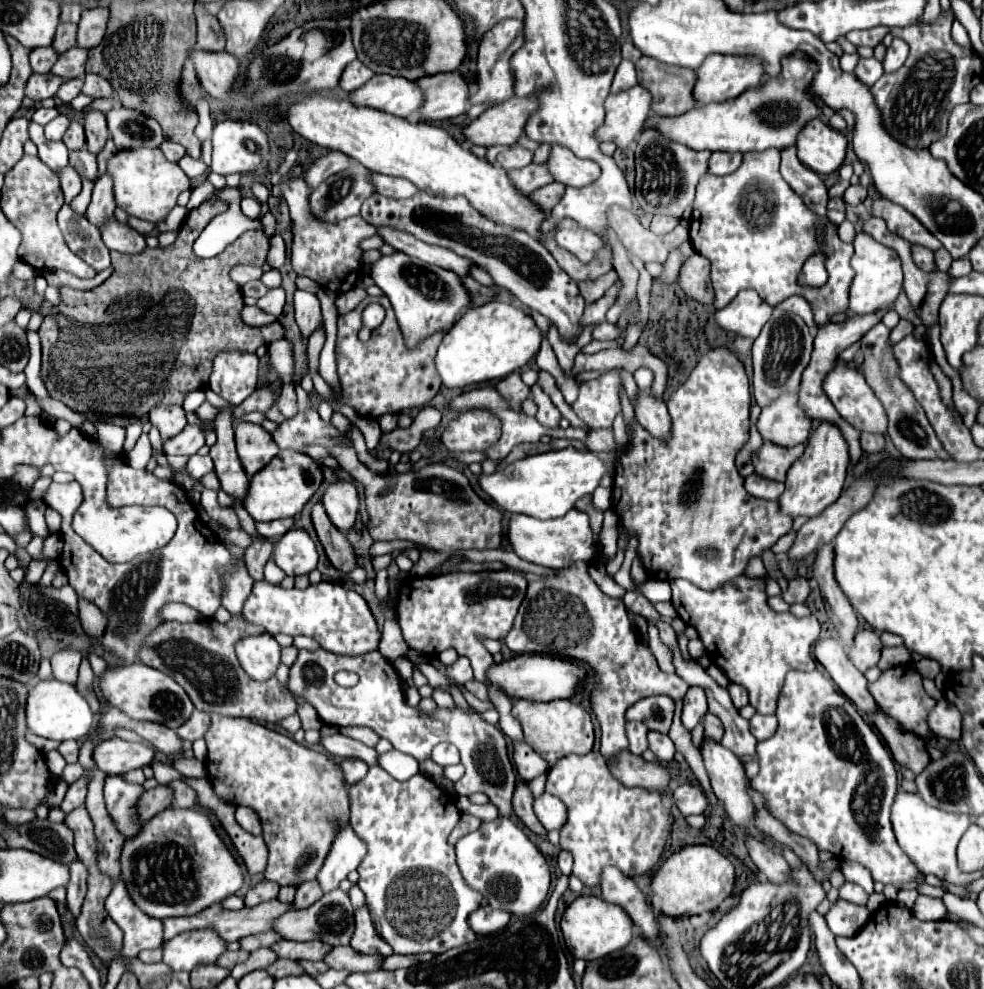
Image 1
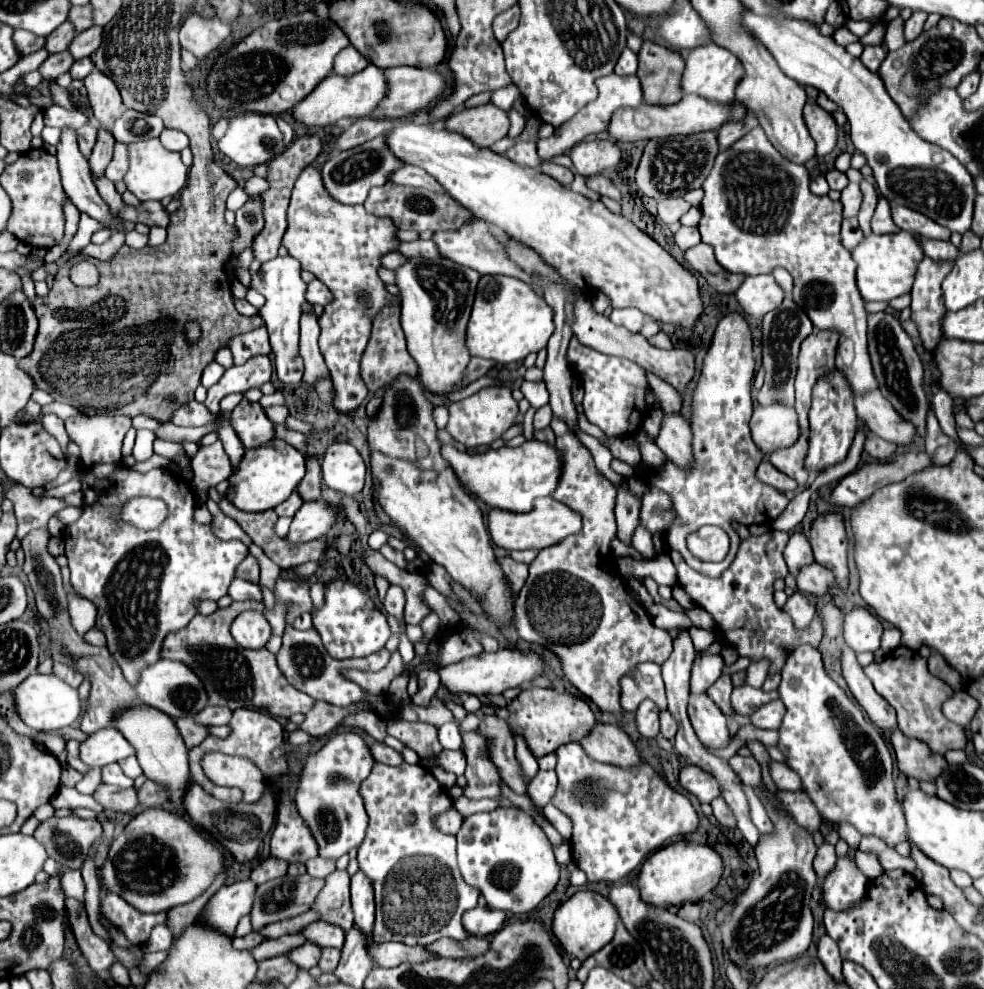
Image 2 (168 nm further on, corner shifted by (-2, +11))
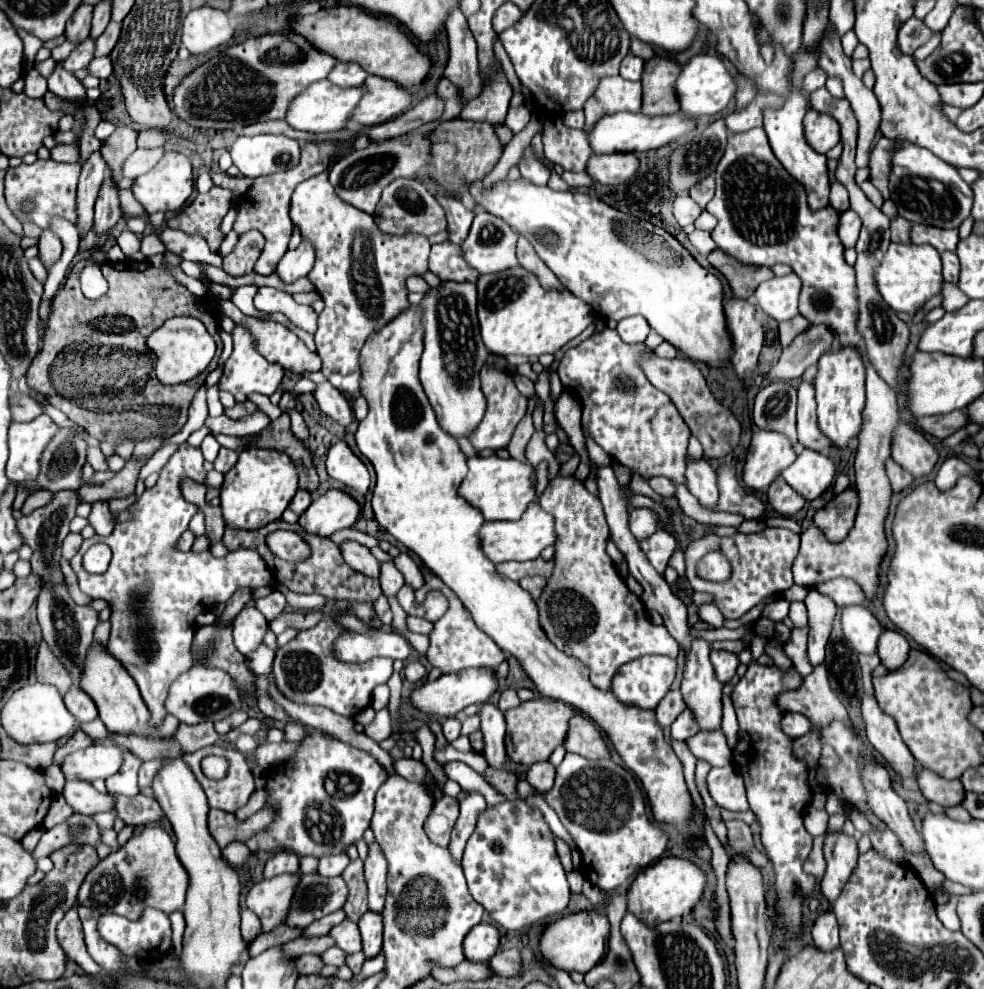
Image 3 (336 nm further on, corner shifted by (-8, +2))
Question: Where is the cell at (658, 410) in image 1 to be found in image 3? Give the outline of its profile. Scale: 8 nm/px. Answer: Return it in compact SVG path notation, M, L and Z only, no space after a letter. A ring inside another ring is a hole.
M705 459L689 461L687 463L687 487L699 499L699 503L707 509L717 505L719 491L717 491L717 475Z

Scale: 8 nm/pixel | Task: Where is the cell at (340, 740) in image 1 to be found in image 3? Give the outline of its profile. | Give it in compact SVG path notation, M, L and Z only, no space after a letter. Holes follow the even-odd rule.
M397 759L395 761L395 769L401 777L405 777L407 781L415 781L415 783L425 783L427 777L427 767L423 765L423 761L415 761L415 759Z

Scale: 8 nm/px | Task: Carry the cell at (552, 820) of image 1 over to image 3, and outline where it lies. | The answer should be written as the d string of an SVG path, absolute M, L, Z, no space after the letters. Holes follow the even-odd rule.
M539 761L529 767L527 771L527 781L537 789L537 791L547 791L551 789L555 781L555 767L549 761Z

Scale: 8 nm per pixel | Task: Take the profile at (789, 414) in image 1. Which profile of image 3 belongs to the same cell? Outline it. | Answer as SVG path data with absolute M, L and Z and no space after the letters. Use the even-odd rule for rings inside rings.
M755 431L743 465L743 483L755 491L767 489L795 459L797 453L787 437L771 431Z

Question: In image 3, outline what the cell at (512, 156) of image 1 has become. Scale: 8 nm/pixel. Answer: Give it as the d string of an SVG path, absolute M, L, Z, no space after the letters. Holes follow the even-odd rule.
M521 159L519 171L523 179L533 185L547 185L549 175L551 175L551 171L545 165L541 165L537 159Z

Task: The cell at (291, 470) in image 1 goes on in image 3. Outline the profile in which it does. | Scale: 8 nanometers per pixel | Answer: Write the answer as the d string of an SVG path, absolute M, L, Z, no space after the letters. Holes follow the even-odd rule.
M247 449L239 453L237 465L225 473L221 485L221 511L229 529L257 529L281 519L297 487L297 467L285 453L273 449Z

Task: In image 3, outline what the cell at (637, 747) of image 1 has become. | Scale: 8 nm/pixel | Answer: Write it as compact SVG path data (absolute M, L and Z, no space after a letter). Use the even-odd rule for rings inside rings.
M679 687L671 689L671 691L659 701L659 705L657 705L657 709L655 709L659 725L669 727L685 707L687 707L687 705L683 703L683 695L681 695Z

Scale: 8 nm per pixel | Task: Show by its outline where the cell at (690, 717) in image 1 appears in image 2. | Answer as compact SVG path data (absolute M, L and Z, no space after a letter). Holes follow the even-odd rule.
M699 656L691 670L691 694L705 694L709 686L721 676L721 656Z

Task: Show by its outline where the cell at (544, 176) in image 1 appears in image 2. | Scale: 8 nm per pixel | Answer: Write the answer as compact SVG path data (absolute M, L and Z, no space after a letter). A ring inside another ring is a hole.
M609 74L605 78L597 78L597 88L599 88L599 96L597 96L597 100L593 104L589 104L577 116L573 116L573 120L569 120L569 124L563 124L561 128L557 128L551 138L539 140L539 158L541 158L541 162L551 162L551 158L565 154L569 148L579 144L589 134L607 132L609 122L611 122L613 114L619 108L637 108L643 102L643 92L641 92L641 84L639 84L637 76Z

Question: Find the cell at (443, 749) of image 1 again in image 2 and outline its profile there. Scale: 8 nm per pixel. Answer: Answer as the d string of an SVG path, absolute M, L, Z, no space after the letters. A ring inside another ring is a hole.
M455 722L443 724L439 728L439 742L445 750L461 750L461 734Z

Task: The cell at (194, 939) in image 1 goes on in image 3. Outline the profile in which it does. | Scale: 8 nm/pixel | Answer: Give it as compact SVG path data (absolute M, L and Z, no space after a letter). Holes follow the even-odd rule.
M285 873L273 879L263 879L261 883L253 885L253 889L247 895L247 907L255 911L261 921L262 928L258 936L285 923L291 907L291 897L299 881L301 881L299 873L295 875Z

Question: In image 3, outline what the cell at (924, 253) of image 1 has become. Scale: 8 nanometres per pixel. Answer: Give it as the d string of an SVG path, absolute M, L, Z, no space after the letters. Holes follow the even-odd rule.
M943 253L943 277L947 283L957 283L959 281L959 257L957 253Z

